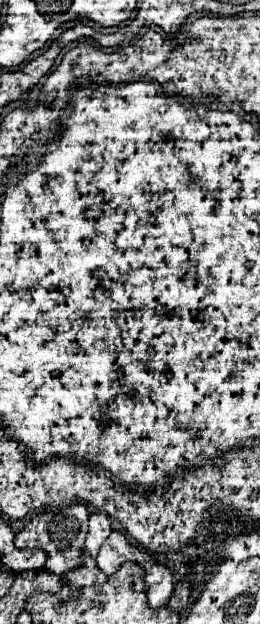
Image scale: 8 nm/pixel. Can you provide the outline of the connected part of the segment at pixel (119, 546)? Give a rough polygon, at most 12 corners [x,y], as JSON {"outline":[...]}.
{"outline":[[123,533],[101,545],[97,567],[111,575],[125,561],[145,565],[149,557]]}

